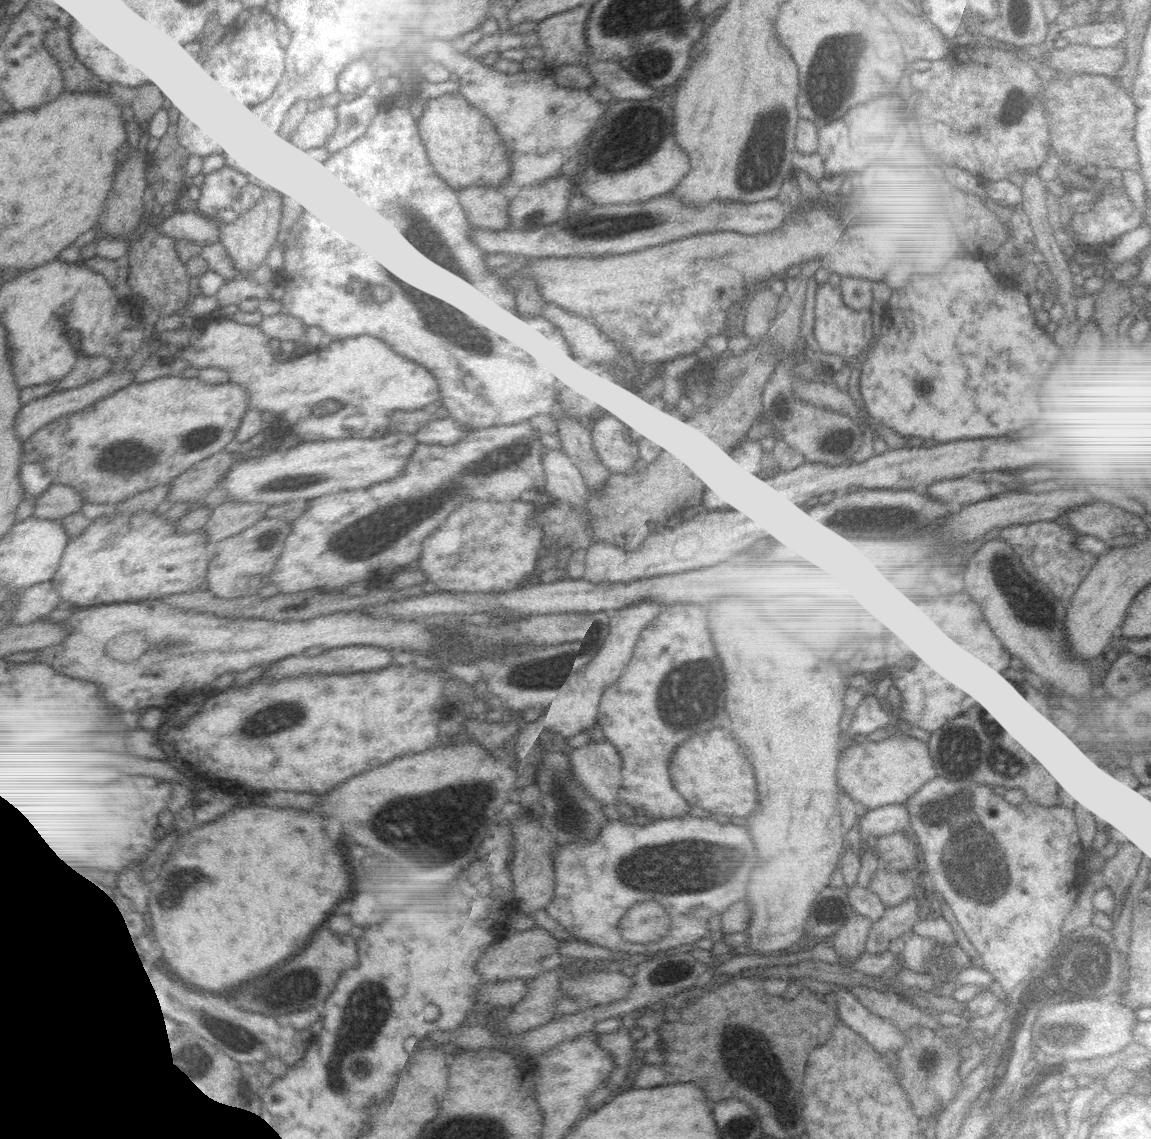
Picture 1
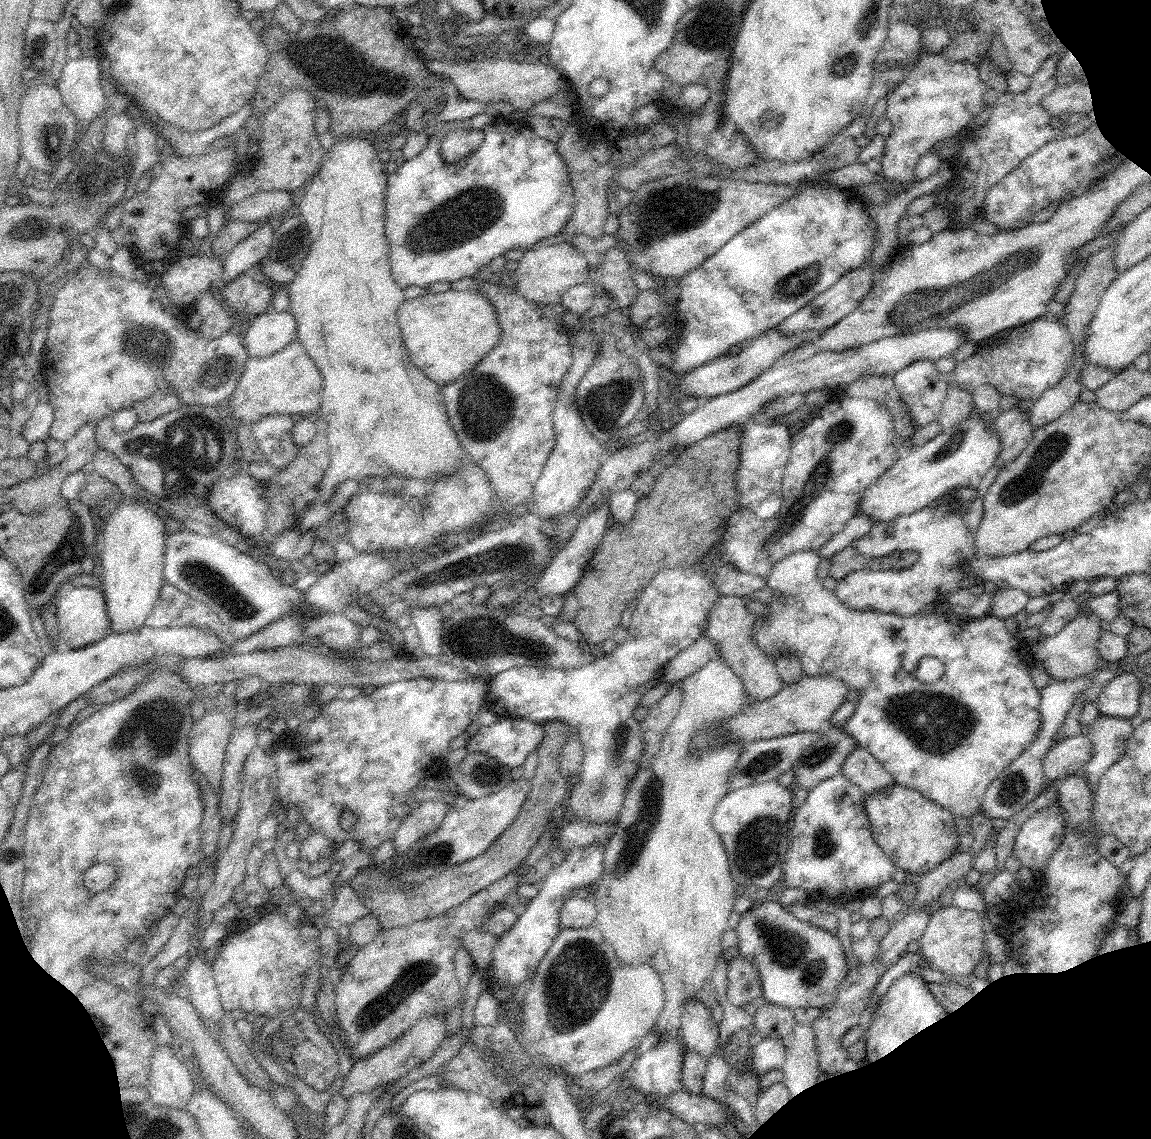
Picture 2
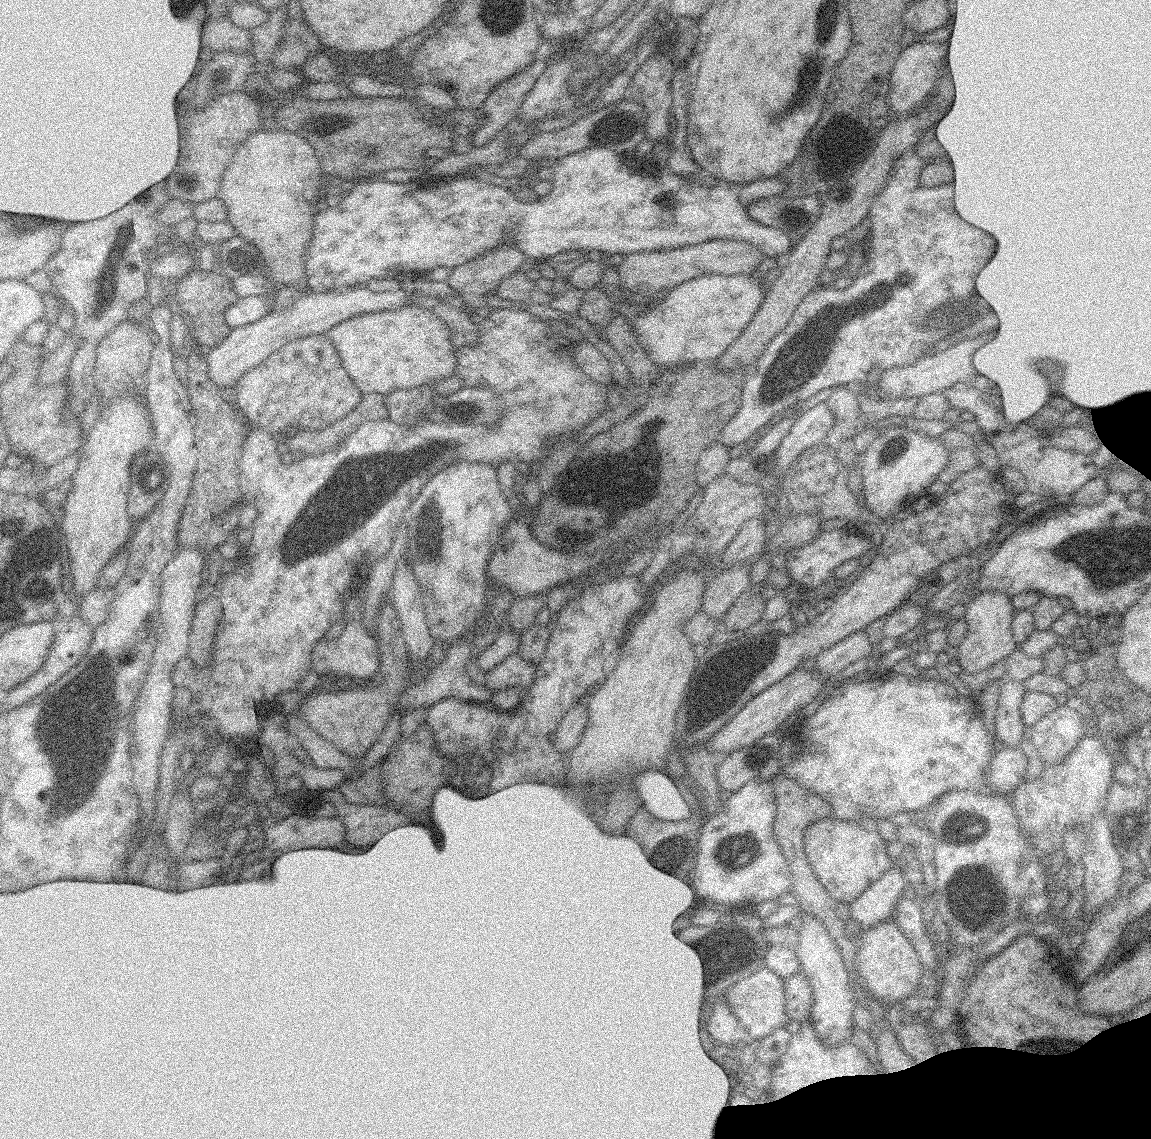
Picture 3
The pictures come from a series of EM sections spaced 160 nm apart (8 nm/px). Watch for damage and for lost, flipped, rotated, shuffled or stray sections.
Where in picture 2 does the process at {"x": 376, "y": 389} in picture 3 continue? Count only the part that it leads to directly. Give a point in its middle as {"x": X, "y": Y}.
{"x": 446, "y": 335}

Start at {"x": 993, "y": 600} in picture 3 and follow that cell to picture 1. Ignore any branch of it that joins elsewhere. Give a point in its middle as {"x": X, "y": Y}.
{"x": 248, "y": 242}

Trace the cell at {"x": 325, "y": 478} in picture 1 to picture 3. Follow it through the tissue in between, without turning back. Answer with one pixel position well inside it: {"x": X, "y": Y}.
{"x": 899, "y": 466}

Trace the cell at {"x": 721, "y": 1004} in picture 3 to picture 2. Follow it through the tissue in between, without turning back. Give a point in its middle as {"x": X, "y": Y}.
{"x": 800, "y": 1069}

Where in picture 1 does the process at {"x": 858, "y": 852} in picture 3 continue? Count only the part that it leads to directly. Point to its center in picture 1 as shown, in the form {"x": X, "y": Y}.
{"x": 461, "y": 145}

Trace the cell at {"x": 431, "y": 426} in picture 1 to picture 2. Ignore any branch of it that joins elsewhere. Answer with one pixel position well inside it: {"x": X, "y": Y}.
{"x": 859, "y": 525}

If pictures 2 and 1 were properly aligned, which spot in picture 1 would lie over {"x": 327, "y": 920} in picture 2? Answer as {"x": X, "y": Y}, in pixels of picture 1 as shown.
{"x": 1017, "y": 227}

